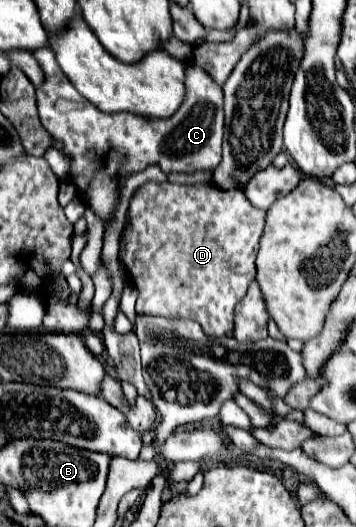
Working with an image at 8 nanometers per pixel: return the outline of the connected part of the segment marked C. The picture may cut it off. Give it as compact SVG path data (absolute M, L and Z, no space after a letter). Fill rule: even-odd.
M44 46L32 52L40 68L44 68L44 84L36 88L38 112L42 126L64 142L64 154L70 158L70 176L76 184L82 200L106 222L118 202L120 178L146 168L148 164L160 164L164 172L194 172L200 168L216 168L222 156L224 136L224 92L204 70L186 62L186 92L184 104L168 120L144 120L144 116L132 116L130 112L96 112L72 82L58 68L54 52Z

